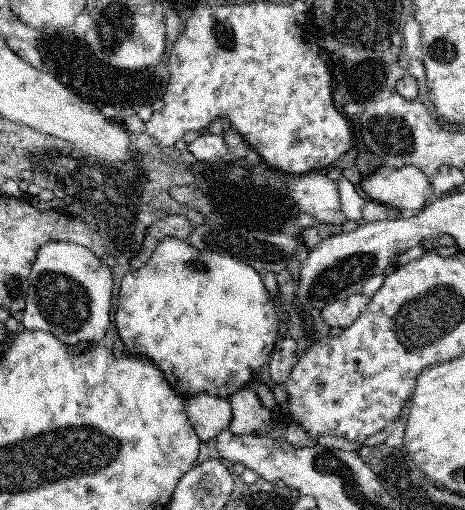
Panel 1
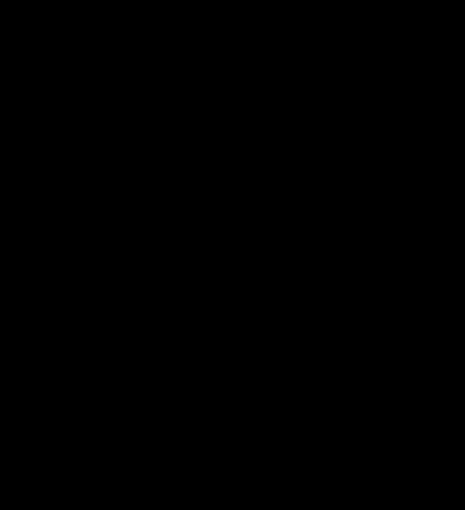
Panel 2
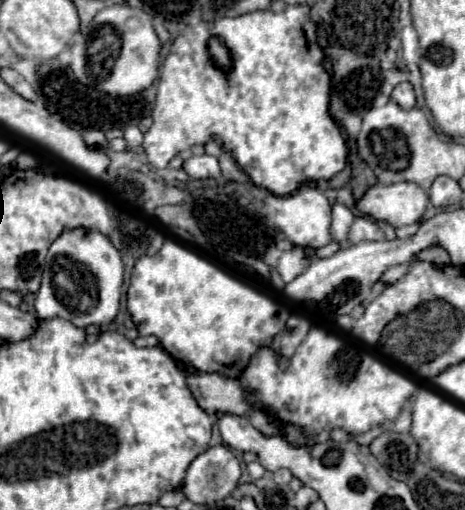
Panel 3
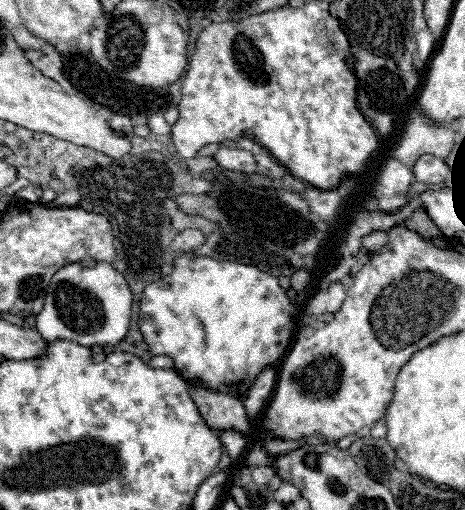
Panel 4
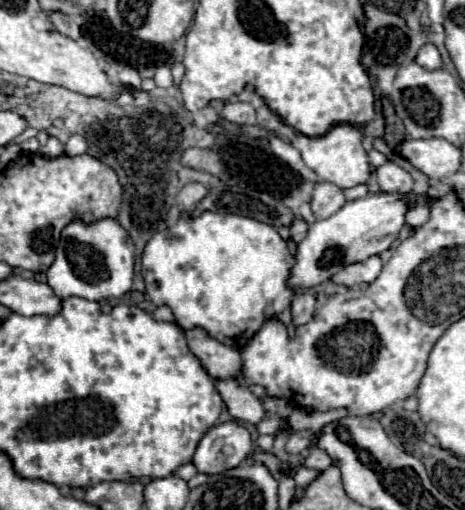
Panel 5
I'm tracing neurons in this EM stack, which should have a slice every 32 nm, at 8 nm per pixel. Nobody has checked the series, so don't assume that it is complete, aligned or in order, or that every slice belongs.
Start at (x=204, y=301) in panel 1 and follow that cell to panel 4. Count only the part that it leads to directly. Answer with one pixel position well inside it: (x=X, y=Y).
(x=222, y=322)

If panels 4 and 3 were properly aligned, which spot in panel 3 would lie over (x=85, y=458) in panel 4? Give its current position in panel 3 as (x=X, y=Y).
(x=77, y=443)

